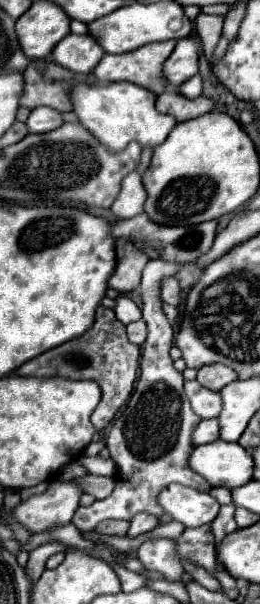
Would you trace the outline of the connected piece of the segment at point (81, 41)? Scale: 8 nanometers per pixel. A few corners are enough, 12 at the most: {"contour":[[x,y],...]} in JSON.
{"contour":[[70,33],[52,61],[72,73],[92,73],[102,57],[96,39]]}

